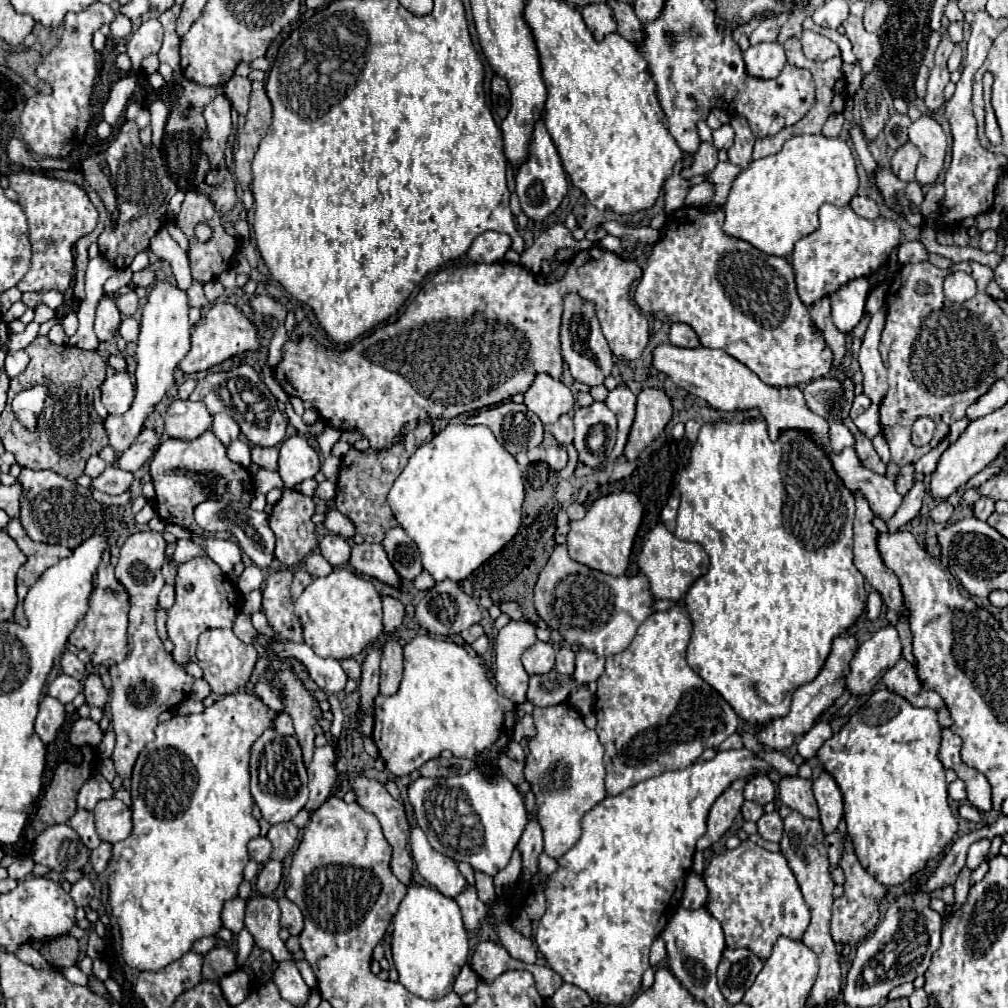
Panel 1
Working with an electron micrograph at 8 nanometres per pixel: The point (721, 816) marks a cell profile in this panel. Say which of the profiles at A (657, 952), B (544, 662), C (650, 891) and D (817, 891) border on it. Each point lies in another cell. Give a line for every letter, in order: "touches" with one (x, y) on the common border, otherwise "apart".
A: apart
B: apart
C: touches (712, 805)
D: apart

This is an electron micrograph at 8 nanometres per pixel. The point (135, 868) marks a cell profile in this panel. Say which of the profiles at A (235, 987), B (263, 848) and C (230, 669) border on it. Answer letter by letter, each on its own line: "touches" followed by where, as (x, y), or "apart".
A: apart
B: touches (247, 845)
C: touches (230, 694)

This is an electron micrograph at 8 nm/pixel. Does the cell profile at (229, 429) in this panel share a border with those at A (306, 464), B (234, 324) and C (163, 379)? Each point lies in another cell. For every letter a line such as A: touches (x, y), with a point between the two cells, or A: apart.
A: apart
B: apart
C: apart

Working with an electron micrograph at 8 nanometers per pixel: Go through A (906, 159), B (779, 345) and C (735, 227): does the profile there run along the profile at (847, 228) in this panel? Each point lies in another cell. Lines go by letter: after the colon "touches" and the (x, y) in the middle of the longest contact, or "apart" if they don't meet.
A: apart
B: touches (796, 284)
C: touches (818, 223)

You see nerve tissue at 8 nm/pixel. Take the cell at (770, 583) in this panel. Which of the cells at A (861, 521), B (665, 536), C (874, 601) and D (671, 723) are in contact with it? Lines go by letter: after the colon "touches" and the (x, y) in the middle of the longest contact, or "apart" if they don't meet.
A: touches (853, 542)
B: touches (704, 551)
C: touches (865, 603)
D: touches (698, 673)

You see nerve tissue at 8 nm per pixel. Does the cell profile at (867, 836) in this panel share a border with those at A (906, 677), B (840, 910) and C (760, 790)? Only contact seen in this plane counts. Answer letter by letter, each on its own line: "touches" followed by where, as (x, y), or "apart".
A: touches (908, 701)
B: touches (861, 865)
C: apart

